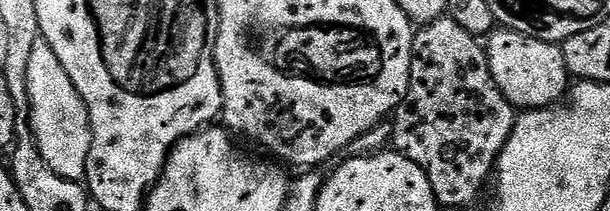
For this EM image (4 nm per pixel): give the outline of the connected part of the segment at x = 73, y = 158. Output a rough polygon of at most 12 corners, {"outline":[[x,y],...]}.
{"outline":[[43,39],[28,56],[37,154],[83,182],[88,112]]}

